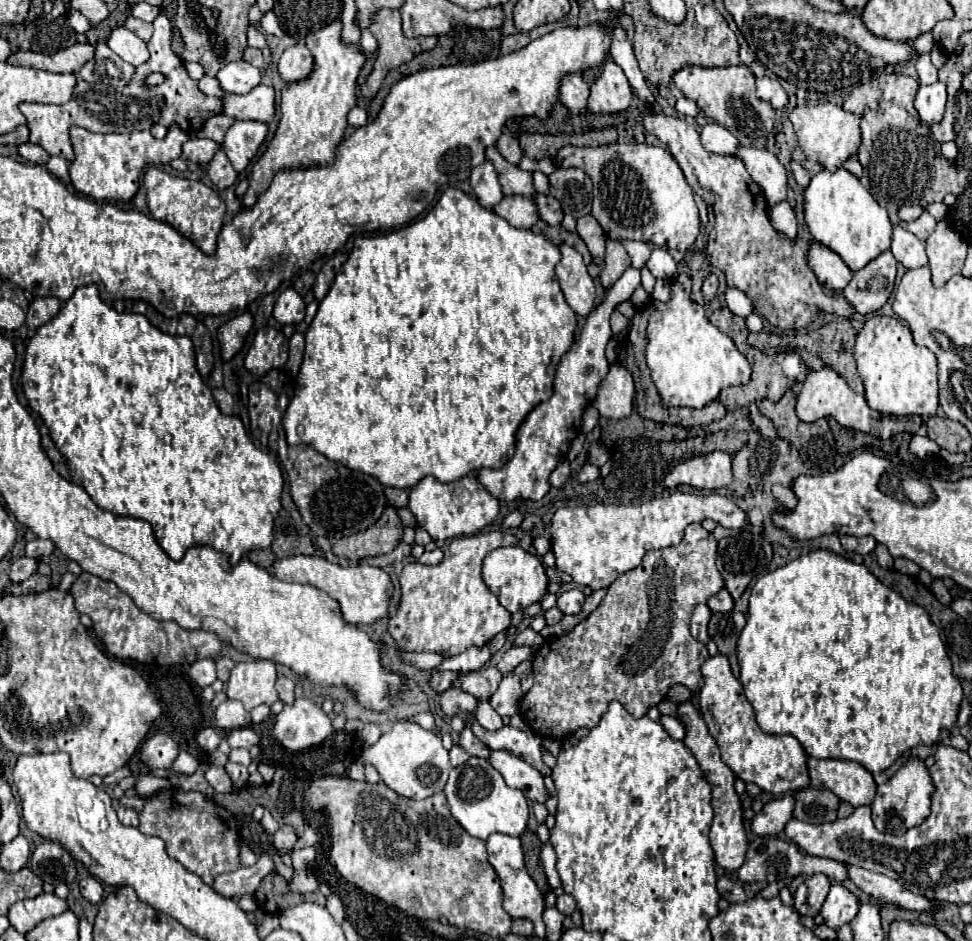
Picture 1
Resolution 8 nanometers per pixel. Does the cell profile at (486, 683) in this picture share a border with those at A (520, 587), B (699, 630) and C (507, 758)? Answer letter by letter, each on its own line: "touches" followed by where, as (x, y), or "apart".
A: apart
B: apart
C: apart

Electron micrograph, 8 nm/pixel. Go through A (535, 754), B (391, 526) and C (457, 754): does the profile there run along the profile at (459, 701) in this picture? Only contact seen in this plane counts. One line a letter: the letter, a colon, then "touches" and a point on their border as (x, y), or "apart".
A: touches (469, 713)
B: apart
C: apart

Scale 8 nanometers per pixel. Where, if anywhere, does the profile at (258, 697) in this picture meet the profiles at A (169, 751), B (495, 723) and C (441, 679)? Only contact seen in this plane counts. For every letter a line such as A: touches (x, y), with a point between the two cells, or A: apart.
A: apart
B: apart
C: apart

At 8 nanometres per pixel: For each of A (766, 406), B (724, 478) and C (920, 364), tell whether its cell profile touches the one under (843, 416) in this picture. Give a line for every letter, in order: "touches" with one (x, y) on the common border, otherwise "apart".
A: touches (796, 412)
B: apart
C: touches (881, 411)

